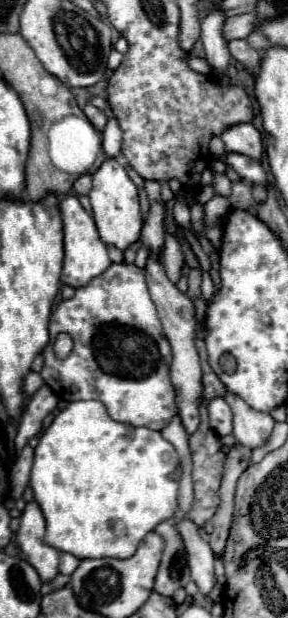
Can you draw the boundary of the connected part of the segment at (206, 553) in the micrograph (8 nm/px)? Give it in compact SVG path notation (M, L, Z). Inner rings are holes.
M182 520L178 522L178 532L184 540L186 552L188 552L188 566L192 580L198 586L198 592L208 596L216 584L214 578L214 554L210 550L210 544L200 538L200 530L194 522Z

